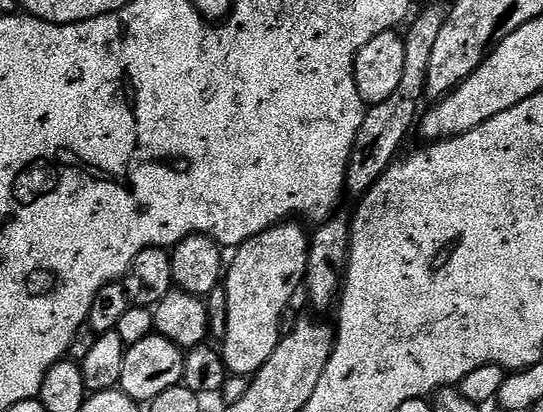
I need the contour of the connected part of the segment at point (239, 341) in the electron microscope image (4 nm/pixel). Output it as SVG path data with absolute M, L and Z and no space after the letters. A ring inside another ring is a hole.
M284 222L249 238L238 248L234 249L232 258L225 268L225 287L229 294L229 322L225 334L221 337L221 351L223 361L228 373L232 377L247 376L254 377L256 372L265 366L269 354L280 342L279 323L282 320L283 311L292 307L291 299L295 291L304 287L307 278L307 259L309 258L308 229L303 229L299 222Z

